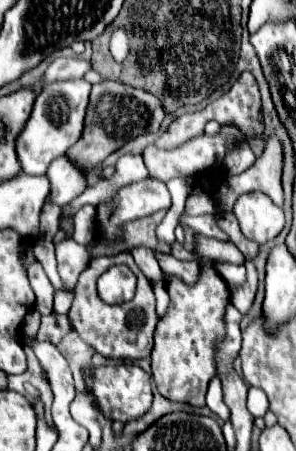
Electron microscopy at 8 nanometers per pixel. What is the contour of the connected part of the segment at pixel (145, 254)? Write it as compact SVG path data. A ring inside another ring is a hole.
M136 247L136 249L132 251L132 255L134 255L136 265L142 269L142 273L144 273L152 283L162 281L162 275L164 275L164 273L162 273L162 269L160 269L160 265L158 265L158 261L156 261L152 249Z

